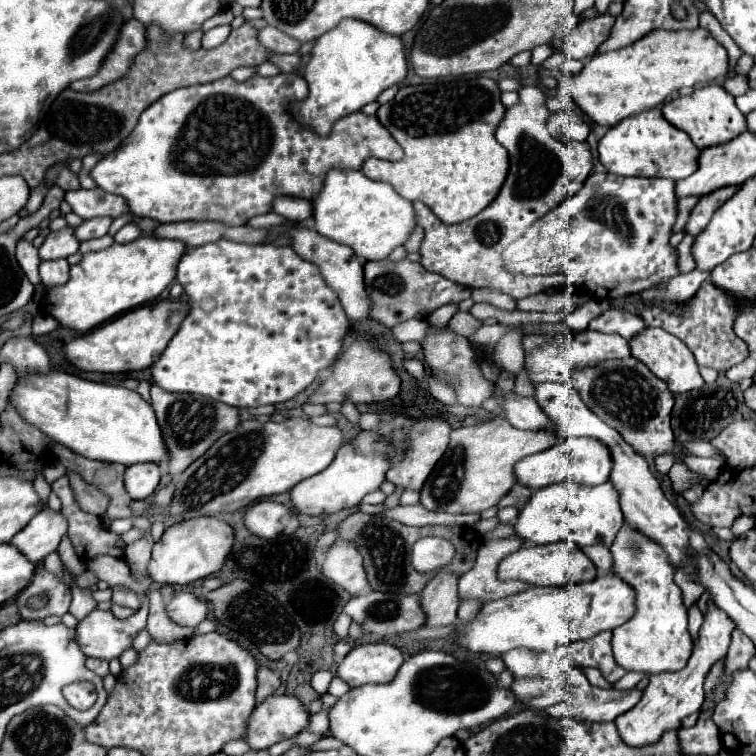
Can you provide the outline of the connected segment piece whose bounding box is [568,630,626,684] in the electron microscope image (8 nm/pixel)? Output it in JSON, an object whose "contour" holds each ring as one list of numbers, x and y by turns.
{"contour":[[606,630,602,634,596,634,588,640,580,640,580,642,570,642,568,644,568,656,578,664,578,666,592,666,598,668,602,672,602,676,608,682,618,682,626,670,620,668,618,664,614,664,612,658,612,632]]}

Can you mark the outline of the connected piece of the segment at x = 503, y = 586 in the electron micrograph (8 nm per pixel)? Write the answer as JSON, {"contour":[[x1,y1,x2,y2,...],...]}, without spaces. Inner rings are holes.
{"contour":[[520,538,508,540,486,540,480,550,474,566,460,576,458,580,458,596,460,600,478,600,480,604,506,598,510,594,518,594,530,584,526,582,502,582,496,578,496,568,502,556,508,556,522,548]]}

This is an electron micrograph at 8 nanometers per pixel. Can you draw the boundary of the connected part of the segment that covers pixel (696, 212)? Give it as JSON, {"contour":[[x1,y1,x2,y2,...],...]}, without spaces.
{"contour":[[724,186,724,188,718,188,706,196,700,198,700,202,696,204,696,208,692,210,690,214,690,222,686,224,686,232,688,234,698,234,702,232,702,228,706,228,706,224,712,220,714,212,730,198,734,196,734,192,738,190,740,186]]}

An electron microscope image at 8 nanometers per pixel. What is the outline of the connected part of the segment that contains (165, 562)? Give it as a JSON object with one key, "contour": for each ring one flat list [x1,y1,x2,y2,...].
{"contour":[[192,518,170,526,160,542,154,544,148,576,158,584,190,584,200,578,216,574,232,552,234,530,220,518]]}

